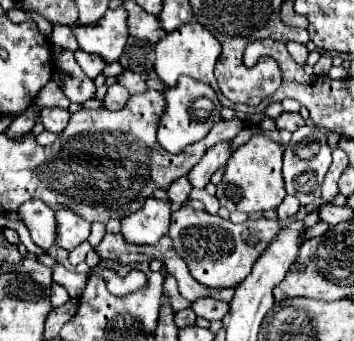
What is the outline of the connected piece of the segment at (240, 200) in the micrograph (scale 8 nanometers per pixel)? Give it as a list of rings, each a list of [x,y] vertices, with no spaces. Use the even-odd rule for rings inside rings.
[[[254,133],[248,143],[240,145],[232,153],[230,163],[226,163],[222,181],[216,185],[216,197],[220,205],[226,207],[228,211],[254,213],[276,209],[286,197],[282,179],[282,147],[270,137]]]

